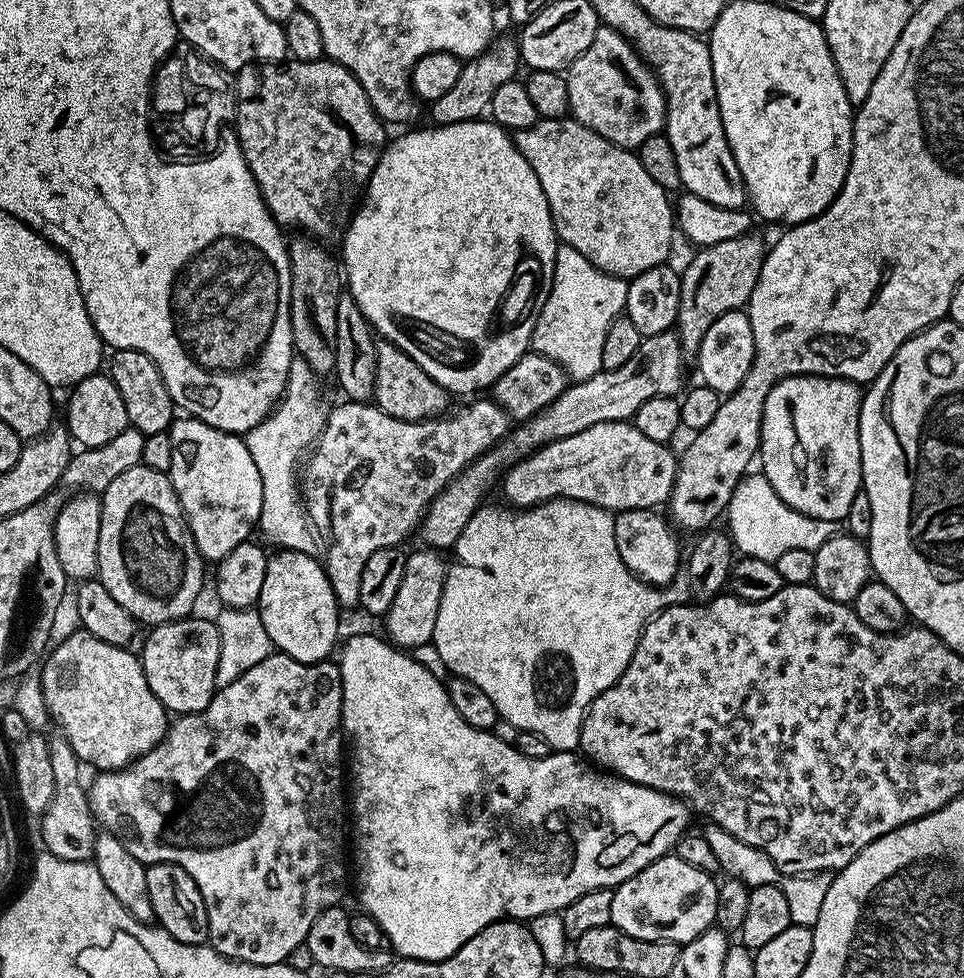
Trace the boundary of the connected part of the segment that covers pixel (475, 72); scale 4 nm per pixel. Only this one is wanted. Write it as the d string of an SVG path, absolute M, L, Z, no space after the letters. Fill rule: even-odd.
M515 39L500 40L489 44L481 56L467 61L461 67L458 82L454 82L453 88L442 94L442 98L431 101L433 125L453 124L454 122L466 122L467 120L481 119L488 112L490 102L494 94L504 83L517 79L516 71L522 68L520 58L520 46Z

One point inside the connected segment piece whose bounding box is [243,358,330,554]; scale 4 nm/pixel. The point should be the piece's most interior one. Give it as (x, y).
(294, 425)

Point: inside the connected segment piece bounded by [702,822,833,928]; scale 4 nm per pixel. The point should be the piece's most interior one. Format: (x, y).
(738, 860)

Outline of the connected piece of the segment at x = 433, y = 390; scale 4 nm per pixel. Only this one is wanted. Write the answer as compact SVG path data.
M381 339L376 346L376 369L374 370L374 390L372 391L376 407L381 408L390 418L399 420L431 420L443 416L449 411L450 394L414 358L410 358L398 346Z

